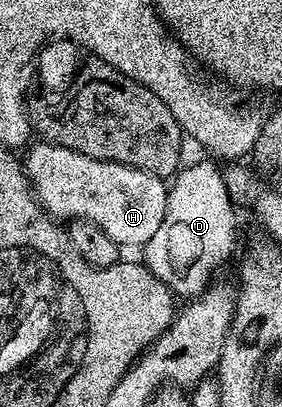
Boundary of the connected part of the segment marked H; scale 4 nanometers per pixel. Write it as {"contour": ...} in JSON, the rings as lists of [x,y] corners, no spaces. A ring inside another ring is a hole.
{"contour":[[[44,140],[36,141],[36,146],[28,145],[25,157],[25,173],[31,182],[31,192],[46,214],[56,220],[74,220],[84,218],[86,222],[97,224],[109,240],[113,240],[120,248],[136,246],[142,248],[152,239],[153,232],[160,227],[166,210],[168,183],[144,170],[126,166],[120,162],[97,160],[93,156],[85,156],[76,150]]]}

